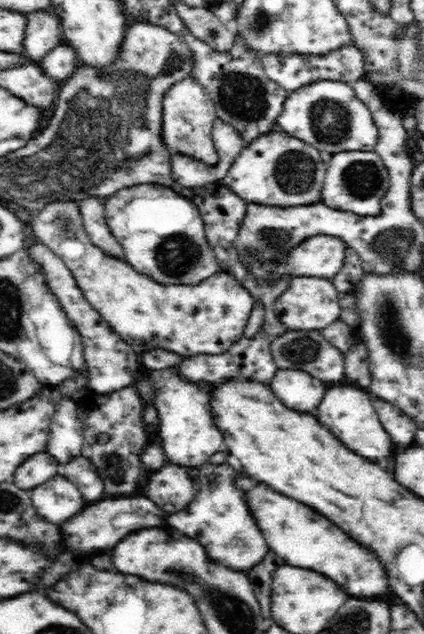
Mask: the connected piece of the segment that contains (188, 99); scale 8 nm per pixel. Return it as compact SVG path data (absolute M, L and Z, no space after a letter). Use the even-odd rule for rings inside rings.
M193 76L170 86L161 96L161 110L159 138L164 149L171 154L200 160L207 166L218 163L218 154L212 138L217 111L204 86L200 85Z

